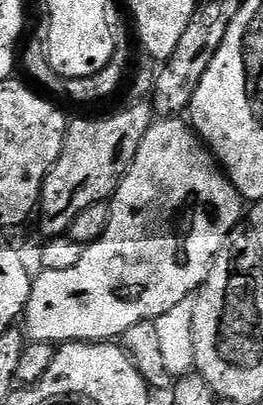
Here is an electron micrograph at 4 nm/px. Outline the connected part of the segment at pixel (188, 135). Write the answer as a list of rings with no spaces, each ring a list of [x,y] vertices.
[[[163,117],[158,121],[152,122],[151,127],[145,133],[145,137],[137,149],[137,157],[131,163],[131,170],[120,181],[115,194],[109,200],[111,219],[107,222],[107,231],[103,238],[95,243],[89,243],[84,246],[81,261],[77,261],[77,265],[73,265],[73,269],[65,269],[64,271],[40,270],[38,272],[39,275],[36,274],[32,278],[31,296],[27,302],[26,312],[21,320],[22,326],[25,328],[26,338],[30,342],[32,339],[35,343],[55,343],[54,345],[71,342],[97,343],[100,341],[115,341],[122,337],[129,329],[133,329],[133,325],[149,323],[157,317],[161,317],[161,313],[166,313],[167,310],[173,309],[173,305],[177,305],[177,301],[190,299],[198,292],[199,287],[205,281],[205,277],[213,265],[213,261],[219,255],[219,250],[223,248],[225,241],[231,236],[232,231],[240,226],[239,218],[242,215],[244,218],[245,215],[245,207],[243,211],[243,206],[245,206],[245,200],[240,195],[239,190],[227,178],[223,168],[219,166],[215,156],[211,154],[203,140],[195,134],[194,130],[182,118]]]

